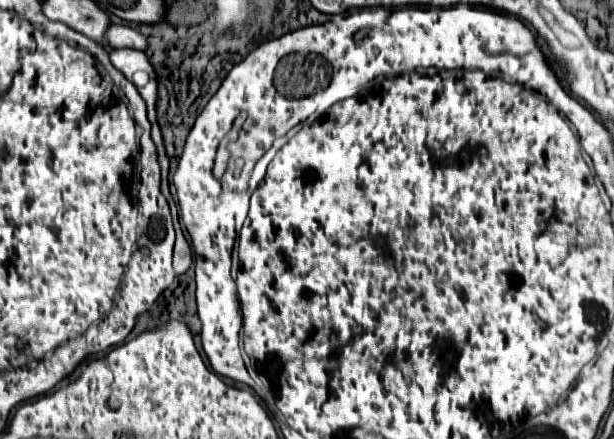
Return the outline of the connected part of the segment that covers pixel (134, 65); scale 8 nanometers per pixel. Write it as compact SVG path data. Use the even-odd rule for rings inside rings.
M115 49L109 57L111 57L111 63L123 75L133 75L135 71L153 71L153 65L147 59L147 55L137 49Z

